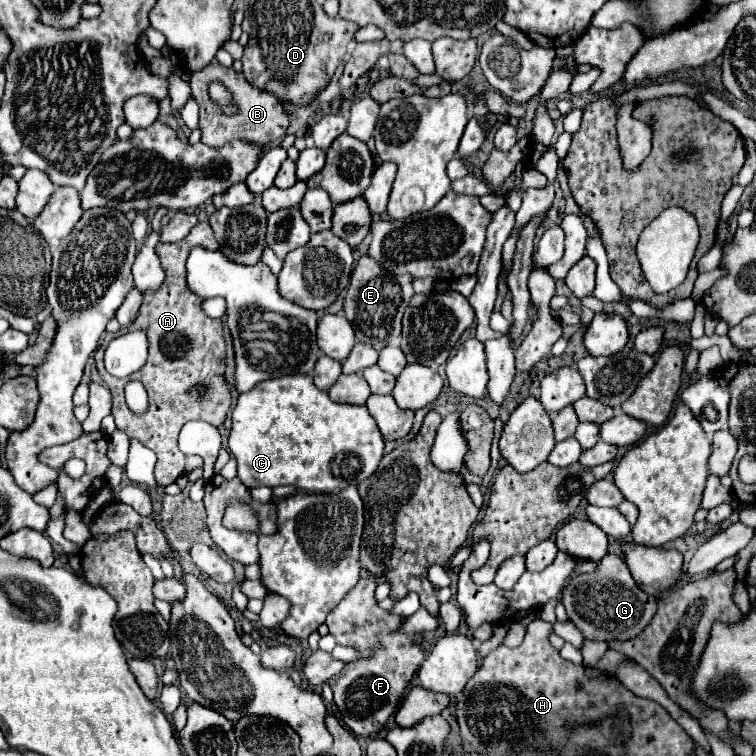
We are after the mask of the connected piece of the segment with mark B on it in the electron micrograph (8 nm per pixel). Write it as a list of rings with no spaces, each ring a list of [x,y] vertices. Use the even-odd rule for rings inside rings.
[[[215,60],[213,64],[209,64],[209,68],[193,72],[189,76],[189,86],[193,90],[193,98],[197,100],[199,112],[201,112],[199,128],[203,132],[203,136],[201,136],[203,144],[207,144],[211,148],[221,148],[229,140],[245,140],[245,142],[251,142],[255,146],[267,148],[269,144],[275,144],[279,138],[285,136],[285,130],[289,126],[289,118],[287,118],[285,108],[279,104],[279,100],[273,94],[261,92],[261,90],[249,86],[241,72],[235,72],[233,68],[225,68]],[[215,80],[221,82],[231,92],[231,100],[237,106],[235,114],[229,116],[229,114],[221,112],[221,106],[209,96],[209,84]]]

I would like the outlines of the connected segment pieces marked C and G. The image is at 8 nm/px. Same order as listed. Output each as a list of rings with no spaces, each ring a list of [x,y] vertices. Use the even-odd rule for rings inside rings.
[[[291,374],[263,380],[253,390],[239,396],[233,408],[233,428],[229,432],[229,452],[237,460],[237,476],[247,486],[283,486],[291,484],[305,492],[333,492],[357,486],[377,470],[383,456],[383,436],[365,406],[337,404],[325,390],[317,390],[309,374]],[[333,460],[339,464],[339,476],[333,476]]]
[[[605,554],[593,572],[573,574],[561,592],[569,620],[587,640],[629,640],[651,622],[655,598],[645,594],[633,580],[627,564],[617,554]]]

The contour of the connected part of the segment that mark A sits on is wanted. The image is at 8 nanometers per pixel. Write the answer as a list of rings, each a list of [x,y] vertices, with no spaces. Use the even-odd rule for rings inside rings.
[[[199,222],[181,242],[175,244],[157,244],[157,256],[161,260],[161,266],[165,270],[165,282],[161,284],[161,288],[157,290],[147,290],[143,292],[143,304],[139,308],[139,314],[135,318],[135,322],[131,324],[131,328],[147,328],[147,336],[149,336],[149,360],[147,364],[141,368],[141,372],[135,372],[129,380],[137,378],[145,384],[147,394],[149,394],[149,402],[151,408],[143,414],[137,416],[133,414],[127,404],[125,404],[125,396],[123,396],[123,386],[129,380],[121,380],[121,378],[113,378],[111,374],[107,374],[107,370],[103,368],[103,352],[105,346],[101,344],[95,352],[95,364],[97,364],[97,372],[103,378],[103,382],[109,386],[111,394],[113,394],[113,416],[115,416],[115,424],[119,430],[123,430],[131,440],[139,440],[143,446],[147,446],[149,450],[153,450],[157,454],[157,466],[155,466],[155,478],[161,486],[167,486],[171,482],[175,482],[179,476],[185,476],[187,472],[203,466],[203,462],[197,456],[185,456],[179,448],[177,448],[177,436],[179,430],[183,428],[185,422],[189,420],[205,420],[213,426],[221,426],[225,422],[227,410],[231,406],[231,394],[229,388],[223,380],[223,358],[225,358],[225,342],[223,342],[223,322],[221,320],[213,320],[207,318],[201,310],[201,298],[195,296],[193,292],[189,292],[189,286],[185,282],[185,260],[189,254],[189,248],[193,246],[205,246],[209,250],[217,250],[217,240],[213,240],[213,232],[209,228],[207,222]]]

